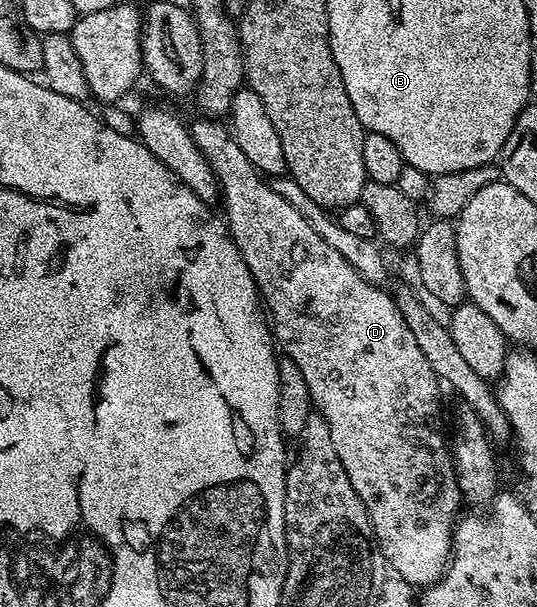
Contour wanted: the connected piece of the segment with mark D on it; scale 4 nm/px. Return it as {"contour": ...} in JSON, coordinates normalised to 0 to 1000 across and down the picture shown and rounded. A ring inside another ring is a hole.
{"contour":[[[367,214],[359,217],[359,232],[363,241],[371,241],[378,260],[385,260],[385,267],[400,287],[410,334],[419,334],[415,356],[423,364],[426,386],[434,390],[441,410],[449,414],[453,432],[460,432],[460,445],[467,445],[471,463],[479,466],[482,494],[490,502],[508,558],[536,593],[549,596],[549,603],[557,603],[564,623],[572,628],[572,643],[583,657],[583,671],[609,695],[609,702],[616,708],[616,730],[624,733],[624,748],[631,748],[631,761],[639,761],[639,774],[646,774],[646,787],[654,787],[654,801],[661,801],[661,814],[669,814],[669,820],[683,840],[687,858],[695,868],[695,885],[702,890],[711,913],[717,914],[719,931],[730,941],[734,936],[739,941],[734,944],[745,954],[756,956],[758,960],[771,965],[797,965],[814,960],[829,947],[829,937],[836,934],[844,914],[844,871],[849,870],[855,845],[860,842],[857,837],[858,830],[862,832],[862,819],[858,802],[851,799],[851,779],[844,774],[844,755],[838,733],[832,730],[832,718],[821,713],[821,699],[814,694],[814,684],[821,679],[823,634],[814,624],[810,610],[803,610],[801,600],[795,598],[795,590],[788,590],[788,582],[780,578],[780,570],[773,565],[773,557],[765,550],[758,530],[750,530],[750,517],[743,517],[737,493],[726,483],[723,488],[715,473],[678,461],[661,445],[661,438],[654,438],[654,432],[646,432],[646,427],[639,425],[622,407],[613,405],[609,399],[594,392],[592,386],[587,386],[585,379],[579,379],[570,361],[534,333],[534,328],[508,316],[503,298],[480,283],[479,275],[460,260],[460,254],[453,254],[453,247],[445,247],[441,229],[434,224],[432,216],[371,217]]]}

